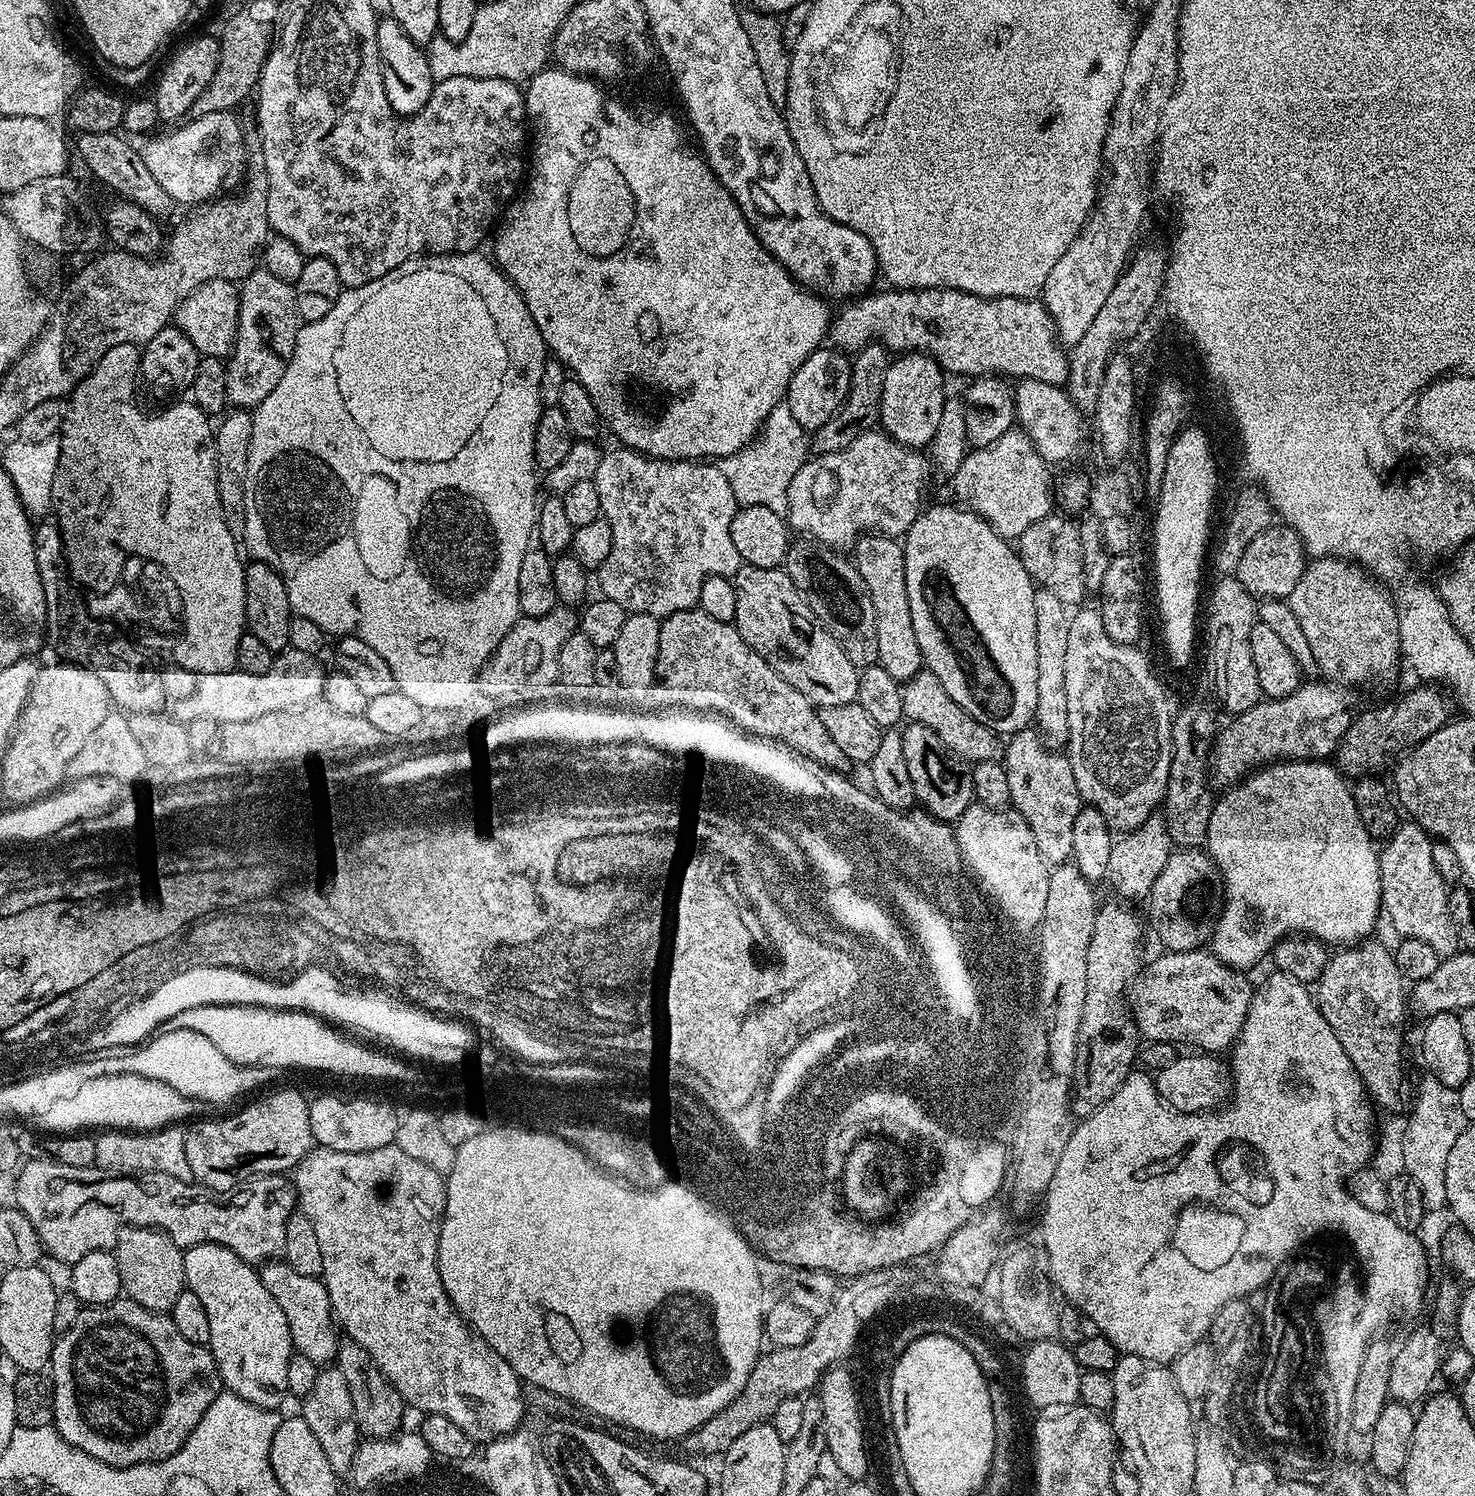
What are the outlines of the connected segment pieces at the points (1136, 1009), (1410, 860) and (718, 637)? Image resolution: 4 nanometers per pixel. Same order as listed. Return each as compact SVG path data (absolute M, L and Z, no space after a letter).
M1168 950L1137 978L1132 988L1132 1016L1146 1039L1193 1044L1193 1049L1208 1052L1227 1049L1237 1039L1237 1029L1252 1001L1253 985L1248 985L1243 971L1202 951Z
M1415 821L1406 822L1394 829L1379 853L1381 907L1399 937L1425 942L1446 956L1456 946L1448 908L1448 886L1434 867L1431 836Z
M701 610L675 612L663 617L660 625L660 650L656 663L656 682L650 693L651 699L665 704L668 710L695 710L700 714L719 714L727 718L736 728L757 738L783 742L787 747L808 757L816 764L823 764L828 769L847 773L850 761L847 754L834 742L830 730L826 730L823 715L817 705L806 698L762 654L758 654L742 638L735 623L718 621Z

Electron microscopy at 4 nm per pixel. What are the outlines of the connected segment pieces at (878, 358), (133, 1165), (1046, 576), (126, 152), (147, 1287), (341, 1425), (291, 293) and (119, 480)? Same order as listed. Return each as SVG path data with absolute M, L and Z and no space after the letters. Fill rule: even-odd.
M867 344L861 352L851 357L852 373L850 374L850 390L848 399L843 406L830 418L830 422L814 432L814 448L825 448L827 452L837 452L854 438L873 431L877 427L880 418L880 399L882 398L882 386L886 382L886 369L890 363L890 353L881 344Z
M179 1123L170 1124L155 1130L104 1130L95 1137L96 1145L94 1146L94 1158L96 1159L95 1167L101 1168L104 1174L139 1174L141 1172L161 1172L162 1174L170 1174L177 1176L182 1182L187 1184L193 1183L192 1171L190 1170L190 1161L186 1158L186 1131Z
M1049 514L1044 519L1035 520L1026 528L1018 538L1018 555L1033 581L1040 588L1057 595L1058 600L1070 608L1079 605L1086 596L1080 531L1075 521L1056 515Z
M115 131L104 133L79 133L74 140L74 148L80 151L80 156L84 159L84 164L105 184L108 188L113 188L117 192L117 197L125 201L137 204L142 211L148 213L153 218L161 218L174 208L174 201L168 196L166 190L162 188L159 175L147 168L141 153L136 148L132 149L123 135Z
M121 1228L116 1238L114 1255L118 1262L120 1287L129 1300L151 1312L171 1313L178 1294L186 1291L184 1252L158 1228Z
M335 1366L321 1370L314 1382L314 1390L310 1390L310 1394L303 1397L302 1404L304 1421L310 1426L310 1430L314 1430L314 1438L318 1438L330 1466L335 1470L337 1477L347 1477L352 1471L356 1452L360 1449L362 1433L356 1425L354 1402L350 1402L350 1386L346 1386L342 1370Z
M263 266L245 276L239 285L240 309L236 323L236 342L227 357L227 403L236 410L255 410L259 404L282 382L286 366L292 362L296 335L302 323L296 309L296 289L293 285L274 278Z
M134 344L110 346L106 354L102 354L99 362L92 367L92 373L81 380L70 393L66 404L64 422L60 426L60 461L54 478L54 516L60 525L60 533L64 535L64 555L68 558L68 571L71 579L85 589L93 588L96 592L108 592L121 579L128 563L128 557L139 552L144 556L156 556L156 560L164 560L168 568L172 568L170 576L176 576L176 584L180 584L180 592L184 592L184 604L188 604L188 636L184 636L184 644L180 649L170 653L175 667L185 668L191 672L198 672L201 676L230 672L236 668L238 658L238 642L244 637L246 625L246 582L244 581L245 561L240 561L241 549L238 547L237 537L232 535L230 526L226 526L226 518L222 514L222 506L218 498L218 482L216 481L216 455L214 454L214 424L207 412L203 412L197 404L172 402L169 408L147 416L138 405L132 404L136 400L136 384L140 371L141 349Z

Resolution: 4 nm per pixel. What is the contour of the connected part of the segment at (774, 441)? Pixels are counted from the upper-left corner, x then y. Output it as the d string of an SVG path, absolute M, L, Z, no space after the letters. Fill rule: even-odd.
M781 404L764 421L762 437L732 455L721 457L717 464L726 474L739 505L766 506L775 513L785 515L788 511L790 482L808 459L809 454L810 440L807 431L796 422L788 406Z

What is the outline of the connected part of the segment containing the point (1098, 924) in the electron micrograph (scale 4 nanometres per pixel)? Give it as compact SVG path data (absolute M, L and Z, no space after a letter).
M1108 904L1105 908L1101 907L1090 924L1091 940L1086 954L1089 984L1085 998L1087 1012L1084 1015L1084 1023L1075 1030L1074 1058L1076 1054L1076 1065L1073 1066L1072 1078L1070 1077L1070 1112L1076 1118L1089 1116L1090 1113L1101 1108L1121 1083L1128 1079L1133 1071L1132 1063L1136 1060L1136 1048L1132 1045L1127 1030L1124 1029L1124 1016L1120 1013L1120 1004L1116 999L1119 998L1120 991L1124 988L1124 972L1130 971L1140 960L1140 948L1136 945L1136 939L1140 936L1140 920L1130 909L1123 908L1123 906L1128 906L1120 904Z

